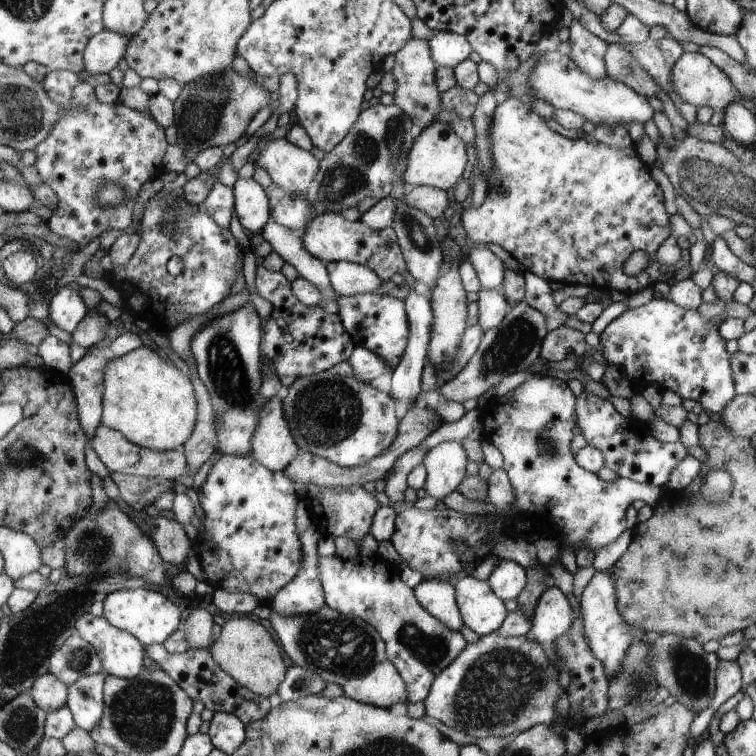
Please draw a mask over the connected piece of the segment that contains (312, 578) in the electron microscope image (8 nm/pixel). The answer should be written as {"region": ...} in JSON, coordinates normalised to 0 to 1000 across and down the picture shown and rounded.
{"region":[[[413,692],[396,706],[402,741],[386,769],[374,775],[356,800],[362,811],[376,816],[418,812],[431,802],[431,783],[422,766],[422,734],[418,728],[426,706]]]}

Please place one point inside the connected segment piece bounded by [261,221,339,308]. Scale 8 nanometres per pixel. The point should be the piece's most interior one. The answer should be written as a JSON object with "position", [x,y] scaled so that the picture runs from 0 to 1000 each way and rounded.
{"position":[381,323]}

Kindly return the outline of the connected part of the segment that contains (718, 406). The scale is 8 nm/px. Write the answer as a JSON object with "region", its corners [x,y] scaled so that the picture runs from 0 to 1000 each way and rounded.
{"region":[[[872,390],[864,393],[864,396],[853,403],[840,406],[836,409],[828,409],[817,421],[813,421],[802,431],[802,434],[792,442],[792,451],[799,459],[800,476],[804,483],[815,484],[823,495],[828,497],[828,508],[847,508],[852,511],[852,505],[857,509],[865,509],[873,513],[877,519],[881,516],[889,516],[898,521],[903,529],[921,529],[926,534],[927,540],[933,542],[942,552],[948,552],[963,536],[967,534],[967,529],[976,521],[972,515],[971,492],[967,489],[966,468],[959,460],[960,451],[952,444],[948,431],[943,430],[943,423],[938,425],[926,418],[922,410],[906,409],[905,406],[897,405],[890,401],[886,396],[877,397]]]}

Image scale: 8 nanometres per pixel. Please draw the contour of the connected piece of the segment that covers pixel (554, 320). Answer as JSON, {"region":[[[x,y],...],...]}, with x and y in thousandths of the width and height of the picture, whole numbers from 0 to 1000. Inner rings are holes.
{"region":[[[692,361],[696,369],[694,398],[712,410],[724,429],[726,438],[746,431],[753,417],[745,414],[735,399],[729,394],[729,376],[726,372],[709,365],[706,361]]]}

